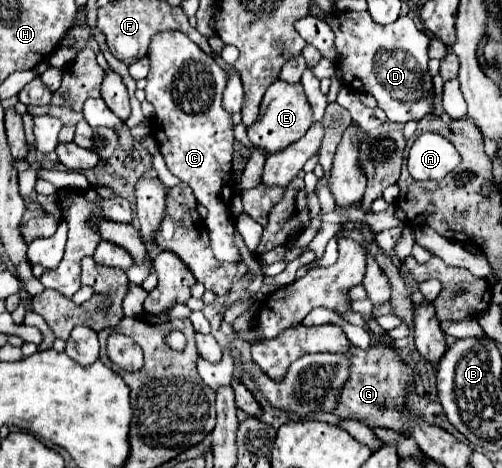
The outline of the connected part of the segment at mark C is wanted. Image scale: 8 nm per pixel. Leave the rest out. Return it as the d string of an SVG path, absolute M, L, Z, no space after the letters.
M178 30L156 34L150 42L148 58L150 58L150 72L146 78L148 84L144 92L146 92L146 100L156 110L152 120L152 134L158 140L166 166L174 176L186 182L192 188L196 200L208 208L208 218L204 222L210 234L210 248L214 256L218 256L218 260L222 262L240 262L240 254L232 244L234 222L232 222L230 204L228 204L234 194L234 178L232 178L232 140L234 140L232 128L234 126L232 126L232 114L226 112L222 106L222 94L226 90L228 76L214 62L212 56L208 56L198 44L194 44L186 34Z

